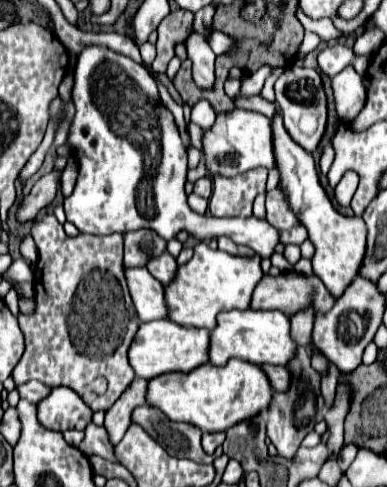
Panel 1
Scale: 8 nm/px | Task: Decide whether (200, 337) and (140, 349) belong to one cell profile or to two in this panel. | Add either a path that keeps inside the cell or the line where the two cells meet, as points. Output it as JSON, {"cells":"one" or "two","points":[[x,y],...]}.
{"cells":"one","points":[[171,343]]}

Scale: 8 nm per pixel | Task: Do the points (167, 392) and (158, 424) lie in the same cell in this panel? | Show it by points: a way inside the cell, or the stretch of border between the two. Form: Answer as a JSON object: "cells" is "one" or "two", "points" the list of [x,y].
{"cells":"two","points":[[147,403],[162,410],[168,419],[175,422],[192,424],[203,432]]}

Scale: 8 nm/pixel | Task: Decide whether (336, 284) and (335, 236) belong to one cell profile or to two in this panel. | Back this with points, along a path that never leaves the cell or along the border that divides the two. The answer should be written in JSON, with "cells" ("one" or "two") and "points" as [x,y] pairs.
{"cells":"one","points":[[337,260]]}

